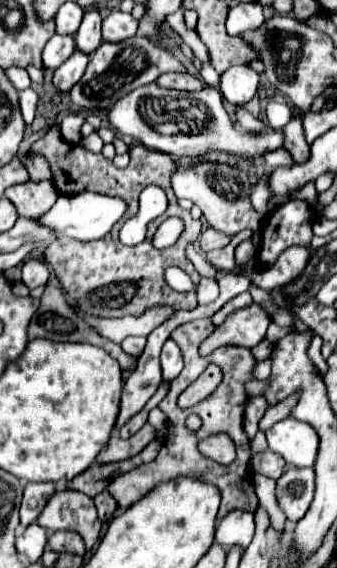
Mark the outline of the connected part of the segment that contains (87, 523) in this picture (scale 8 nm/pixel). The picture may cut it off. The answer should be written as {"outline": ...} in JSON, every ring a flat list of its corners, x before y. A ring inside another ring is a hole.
{"outline":[[56,492,54,500,46,504,38,524,46,530,74,530,86,542,86,552,92,550,100,538,102,520,96,514,92,498,82,492]]}

